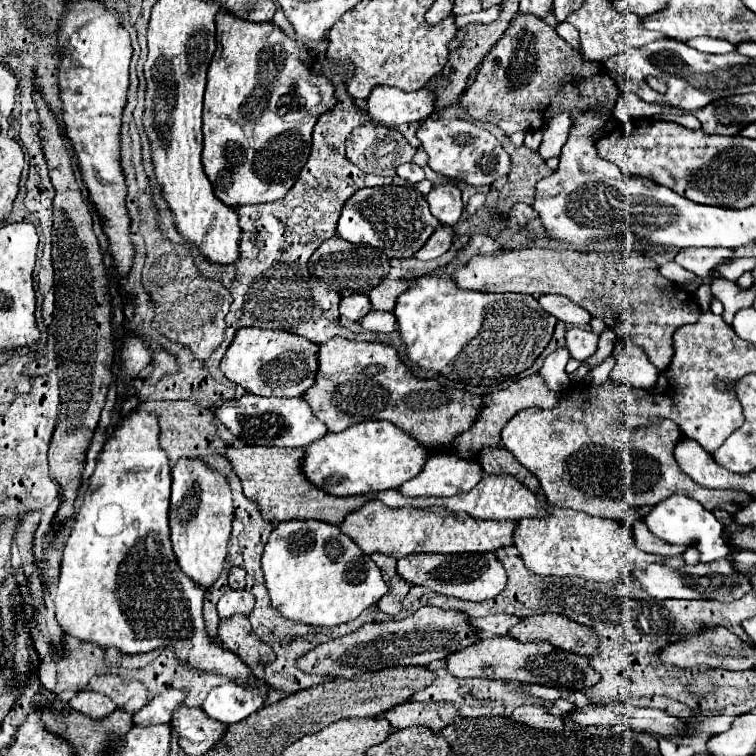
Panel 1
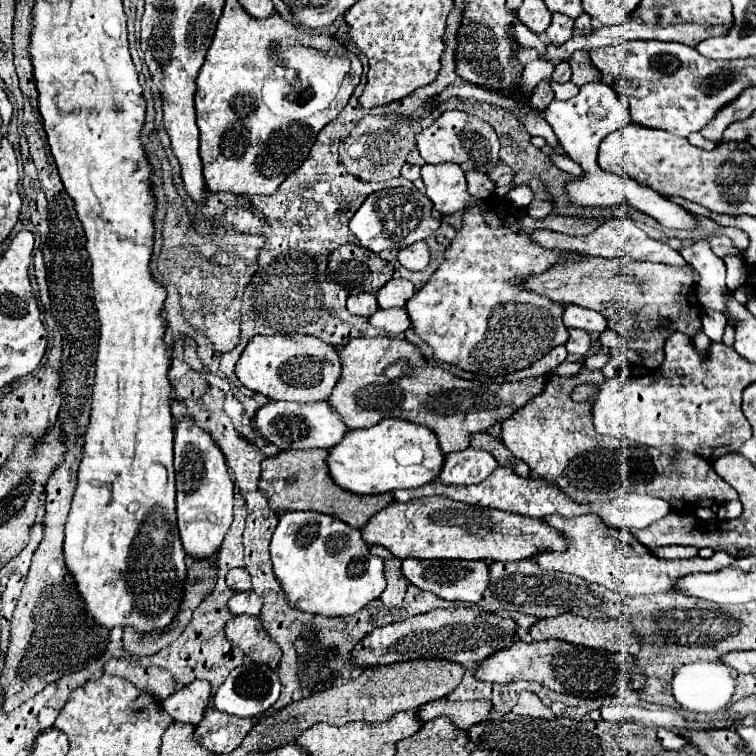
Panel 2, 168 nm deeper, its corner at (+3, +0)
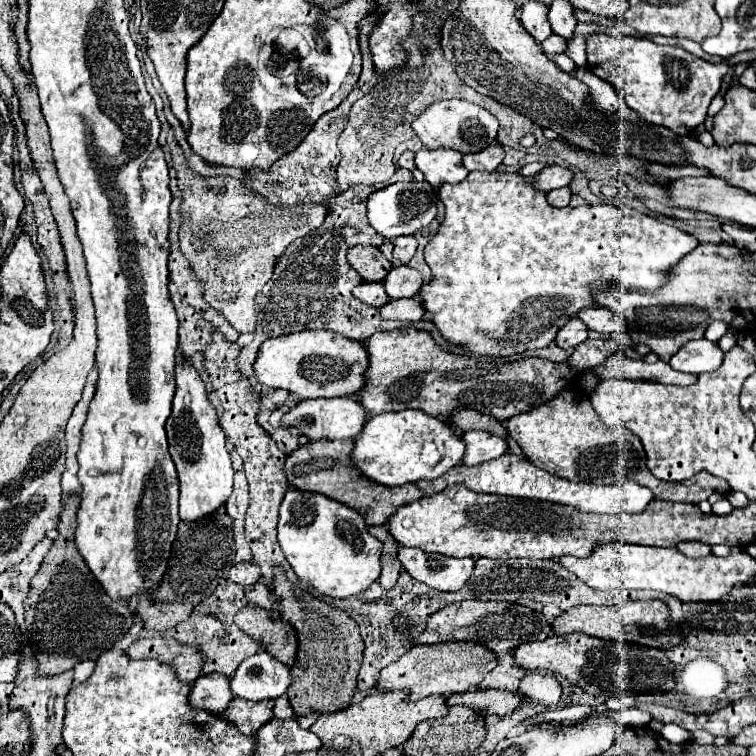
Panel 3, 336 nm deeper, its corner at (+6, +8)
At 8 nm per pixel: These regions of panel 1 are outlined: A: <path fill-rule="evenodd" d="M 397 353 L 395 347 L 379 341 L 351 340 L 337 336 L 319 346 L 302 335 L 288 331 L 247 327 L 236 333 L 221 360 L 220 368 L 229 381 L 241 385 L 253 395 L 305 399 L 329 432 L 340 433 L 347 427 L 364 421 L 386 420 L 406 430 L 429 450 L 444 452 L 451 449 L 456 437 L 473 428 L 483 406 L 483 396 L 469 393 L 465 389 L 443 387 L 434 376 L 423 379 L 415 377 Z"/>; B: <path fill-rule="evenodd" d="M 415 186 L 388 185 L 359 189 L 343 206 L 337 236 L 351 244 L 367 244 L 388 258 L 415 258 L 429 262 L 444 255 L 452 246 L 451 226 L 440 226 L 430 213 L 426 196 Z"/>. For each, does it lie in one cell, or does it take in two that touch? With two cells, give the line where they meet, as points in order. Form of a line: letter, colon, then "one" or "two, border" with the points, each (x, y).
A: two, border (319, 346), (318, 366), (314, 383), (304, 393), (302, 398)
B: two, border (440, 226), (426, 239), (414, 253), (414, 256)

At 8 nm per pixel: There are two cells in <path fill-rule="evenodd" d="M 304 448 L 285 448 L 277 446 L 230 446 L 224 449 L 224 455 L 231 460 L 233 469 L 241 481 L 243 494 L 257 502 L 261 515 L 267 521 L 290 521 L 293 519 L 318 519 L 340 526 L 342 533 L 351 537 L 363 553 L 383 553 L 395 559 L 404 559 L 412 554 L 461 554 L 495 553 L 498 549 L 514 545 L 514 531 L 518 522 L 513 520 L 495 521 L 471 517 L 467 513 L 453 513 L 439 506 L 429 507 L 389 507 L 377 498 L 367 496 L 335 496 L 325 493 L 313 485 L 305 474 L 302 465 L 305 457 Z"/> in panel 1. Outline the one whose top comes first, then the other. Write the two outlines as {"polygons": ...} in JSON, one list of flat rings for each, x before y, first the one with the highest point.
{"polygons":[[[230,446,224,455,231,460,233,469,241,481,243,494,257,502,261,515,267,521,290,521,293,519,318,519,342,526,347,515,358,512,370,500,367,496,335,496,325,493,313,485,305,474,302,465,304,448,277,446]],[[370,498,358,512,351,512,343,521,340,529,342,533,351,537,363,553,383,553,395,559,404,559,412,554,461,554,461,553,495,553,498,549,514,545,514,531,518,522,513,520,495,521,471,517,467,513,453,513,451,510,439,506,429,507,389,507,377,498]]]}

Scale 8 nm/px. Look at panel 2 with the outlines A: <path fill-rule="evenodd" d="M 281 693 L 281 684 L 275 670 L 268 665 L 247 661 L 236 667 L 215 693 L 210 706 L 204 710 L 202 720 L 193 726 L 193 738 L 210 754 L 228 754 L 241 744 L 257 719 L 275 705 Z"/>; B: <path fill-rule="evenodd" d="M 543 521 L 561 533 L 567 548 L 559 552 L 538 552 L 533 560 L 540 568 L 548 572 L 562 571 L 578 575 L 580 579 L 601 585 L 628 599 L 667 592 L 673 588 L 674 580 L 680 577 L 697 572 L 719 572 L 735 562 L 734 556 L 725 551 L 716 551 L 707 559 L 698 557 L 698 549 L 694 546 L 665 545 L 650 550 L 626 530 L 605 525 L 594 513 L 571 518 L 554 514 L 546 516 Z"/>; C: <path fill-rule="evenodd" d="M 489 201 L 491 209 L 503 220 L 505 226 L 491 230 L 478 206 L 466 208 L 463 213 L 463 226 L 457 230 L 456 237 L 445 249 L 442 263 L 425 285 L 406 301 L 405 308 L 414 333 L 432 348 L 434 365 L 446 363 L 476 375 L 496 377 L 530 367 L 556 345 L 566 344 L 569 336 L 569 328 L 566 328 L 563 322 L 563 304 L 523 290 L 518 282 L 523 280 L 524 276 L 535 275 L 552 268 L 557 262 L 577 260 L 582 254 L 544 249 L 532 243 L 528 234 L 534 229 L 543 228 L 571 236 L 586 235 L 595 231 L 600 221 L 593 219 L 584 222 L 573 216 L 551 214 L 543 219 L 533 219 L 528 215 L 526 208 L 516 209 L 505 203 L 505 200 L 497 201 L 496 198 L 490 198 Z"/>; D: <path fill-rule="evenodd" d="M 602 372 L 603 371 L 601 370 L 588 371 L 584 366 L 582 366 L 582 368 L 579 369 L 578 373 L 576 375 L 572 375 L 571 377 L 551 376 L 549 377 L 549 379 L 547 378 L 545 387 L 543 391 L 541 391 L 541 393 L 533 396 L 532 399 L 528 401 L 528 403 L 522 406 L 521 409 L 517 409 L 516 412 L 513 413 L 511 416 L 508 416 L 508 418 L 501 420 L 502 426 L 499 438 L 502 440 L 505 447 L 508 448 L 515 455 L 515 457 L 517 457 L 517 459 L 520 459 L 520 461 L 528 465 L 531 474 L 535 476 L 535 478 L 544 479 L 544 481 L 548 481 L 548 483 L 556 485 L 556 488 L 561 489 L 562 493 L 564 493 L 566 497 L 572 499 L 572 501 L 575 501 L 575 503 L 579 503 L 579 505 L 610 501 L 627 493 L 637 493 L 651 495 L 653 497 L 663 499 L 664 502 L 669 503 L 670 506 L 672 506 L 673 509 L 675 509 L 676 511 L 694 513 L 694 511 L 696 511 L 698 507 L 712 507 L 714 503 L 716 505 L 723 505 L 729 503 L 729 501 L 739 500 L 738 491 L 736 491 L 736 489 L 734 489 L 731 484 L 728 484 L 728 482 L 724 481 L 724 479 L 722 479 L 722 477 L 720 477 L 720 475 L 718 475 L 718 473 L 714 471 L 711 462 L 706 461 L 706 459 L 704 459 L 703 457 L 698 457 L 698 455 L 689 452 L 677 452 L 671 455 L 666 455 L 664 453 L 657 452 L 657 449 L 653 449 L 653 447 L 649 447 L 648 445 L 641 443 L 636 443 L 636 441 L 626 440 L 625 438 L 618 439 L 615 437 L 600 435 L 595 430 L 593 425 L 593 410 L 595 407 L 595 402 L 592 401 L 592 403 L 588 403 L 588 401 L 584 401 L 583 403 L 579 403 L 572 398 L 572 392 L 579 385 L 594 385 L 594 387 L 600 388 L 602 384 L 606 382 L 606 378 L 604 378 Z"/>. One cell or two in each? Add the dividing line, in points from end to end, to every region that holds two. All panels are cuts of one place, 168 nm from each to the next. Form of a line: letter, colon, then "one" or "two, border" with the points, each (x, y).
A: two, border (210, 707), (234, 716), (254, 717), (256, 719)
B: two, border (651, 549), (660, 558), (682, 559), (697, 556)
C: one
D: one

